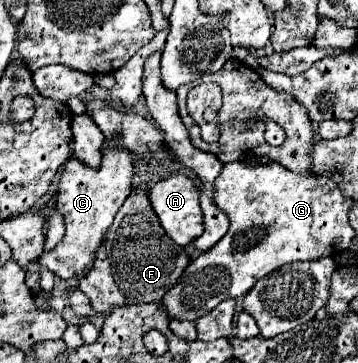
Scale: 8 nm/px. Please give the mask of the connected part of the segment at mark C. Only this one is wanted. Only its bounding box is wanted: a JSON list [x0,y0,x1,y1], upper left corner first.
[39,141,135,279]

